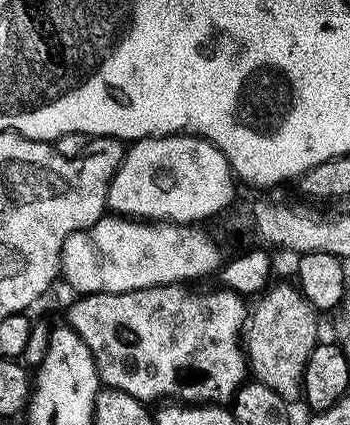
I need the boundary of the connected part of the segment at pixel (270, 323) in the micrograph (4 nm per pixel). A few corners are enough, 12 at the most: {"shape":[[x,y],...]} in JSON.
{"shape":[[294,284],[250,310],[254,380],[298,402],[321,341],[317,310]]}

